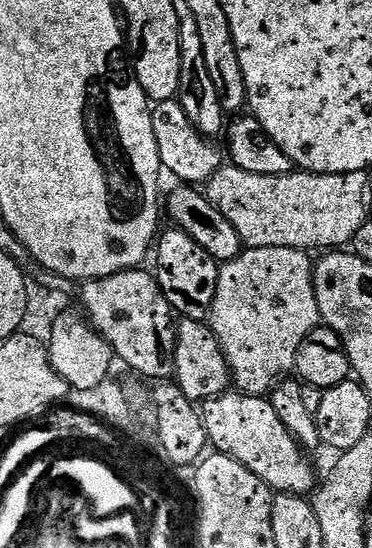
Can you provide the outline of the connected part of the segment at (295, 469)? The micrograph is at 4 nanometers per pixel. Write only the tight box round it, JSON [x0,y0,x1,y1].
[201,391,316,495]

